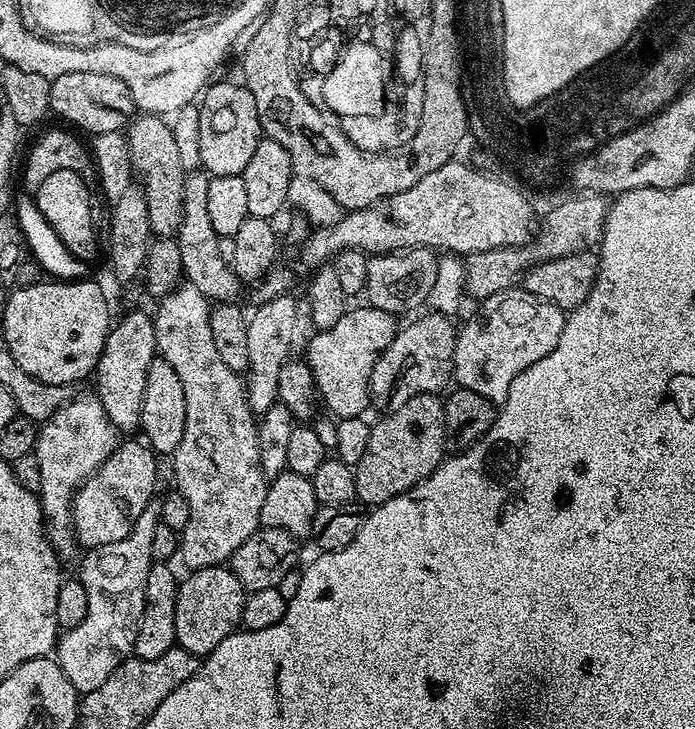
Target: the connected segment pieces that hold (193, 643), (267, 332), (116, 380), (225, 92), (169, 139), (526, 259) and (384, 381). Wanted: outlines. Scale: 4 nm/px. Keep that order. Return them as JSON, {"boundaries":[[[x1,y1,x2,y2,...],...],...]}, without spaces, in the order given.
{"boundaries":[[[228,566,197,568,189,571,187,575,188,577,183,577,180,580,178,602,174,606,174,634,179,647,190,650,190,654,203,658,212,653,214,646,218,646,218,642,222,642,222,638,226,638,241,627,240,615,246,589,242,586,239,578,232,573,231,567]],[[292,294,278,296,264,304,255,305,256,313,249,315,249,369,247,373,248,405,253,413,262,414,270,410,270,406,277,404,278,374,282,366,289,359,288,351,300,332,300,316,302,320,302,308,296,305]],[[128,312,117,324,115,321,109,327,104,353,96,364,94,394,102,402,102,408,106,410,110,422,121,433,132,434,140,427,142,394,146,394,146,374,157,356,154,322,149,313]],[[243,83,216,84,203,93,200,110,200,133,202,134,202,162,200,168,209,177,243,176,246,162,254,155,254,149,262,139,258,118,258,106,254,106,254,94]],[[140,114,127,125,126,135,132,166,146,198,153,237,175,237,178,226,182,226,182,190,186,173,178,159,171,123,156,114]],[[572,194,569,200,556,204,538,224,538,231,528,243,520,247,500,248,472,252,463,261,464,290,476,302,490,298,490,294,504,292,521,283,529,268,543,260,569,256,575,252,592,250,600,243,604,234,604,219,608,217,609,201,595,194]],[[435,310,429,311,429,316,420,316,397,331,396,337,386,346,386,350,378,358,372,371,368,394,373,405,387,414,398,410,423,392,439,393,439,388,447,389,453,379,454,346,458,333,457,325,452,325,447,315]]]}

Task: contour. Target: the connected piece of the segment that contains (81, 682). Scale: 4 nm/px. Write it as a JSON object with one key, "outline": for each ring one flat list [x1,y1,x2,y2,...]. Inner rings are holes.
{"outline":[[153,502,138,514,132,533,122,542,110,542,106,546,85,551,78,578,86,586,90,606,86,606,86,618,78,626,67,629,57,639,54,659,70,678,77,693,93,692,118,670,124,660,133,655,138,634,138,622,144,613,146,578,153,566,152,547,154,530,160,525,160,505]]}

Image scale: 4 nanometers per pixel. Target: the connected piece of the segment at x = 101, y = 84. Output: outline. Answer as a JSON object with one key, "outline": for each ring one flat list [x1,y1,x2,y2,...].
{"outline":[[74,72,52,80,50,112,53,117,61,116,65,125,81,128,76,129,81,133,95,134,121,131,133,119,134,105,130,90,116,76,106,76,101,72]]}

